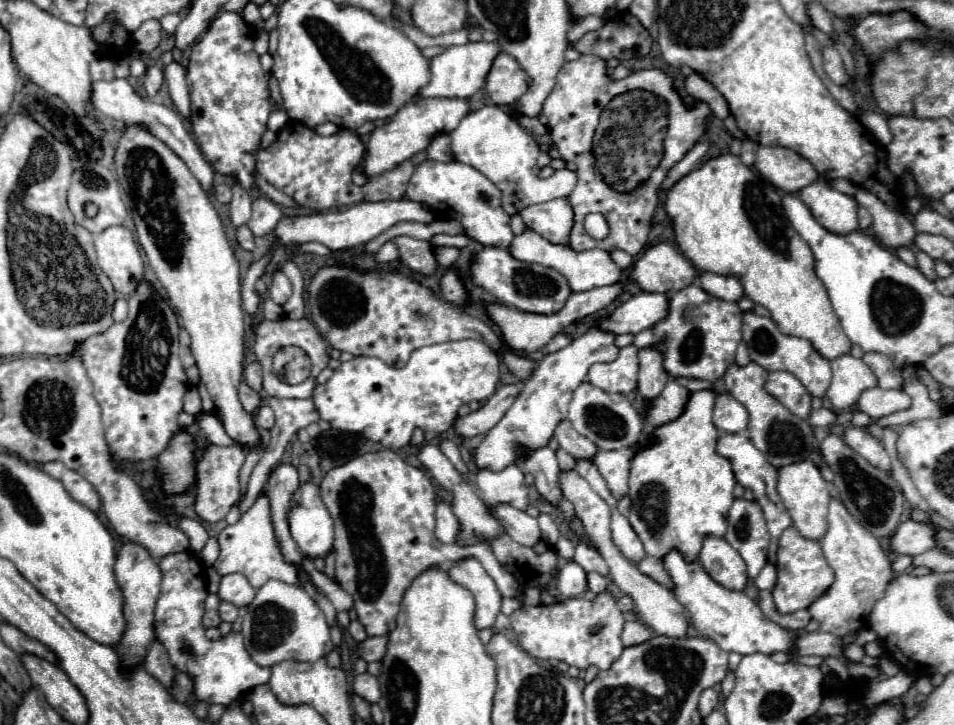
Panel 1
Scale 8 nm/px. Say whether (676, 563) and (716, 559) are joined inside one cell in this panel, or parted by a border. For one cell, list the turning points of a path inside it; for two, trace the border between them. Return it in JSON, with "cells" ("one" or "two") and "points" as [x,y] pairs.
{"cells":"two","points":[[697,560],[705,568],[705,571],[723,587],[737,591],[743,590]]}

